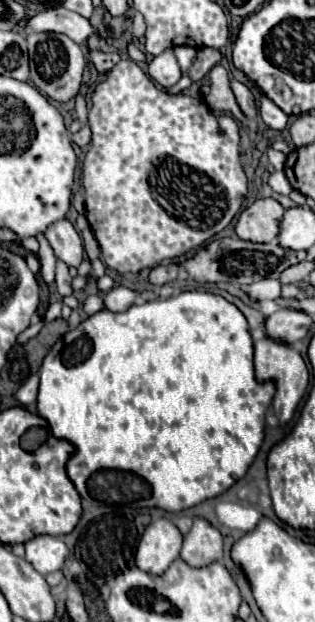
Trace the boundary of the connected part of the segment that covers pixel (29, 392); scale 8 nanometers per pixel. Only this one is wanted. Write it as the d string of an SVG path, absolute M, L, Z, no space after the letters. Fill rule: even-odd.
M35 373L35 379L33 381L25 381L21 387L19 387L19 391L17 391L17 401L21 403L21 405L31 405L35 399L37 399L37 389L39 389L39 375Z

